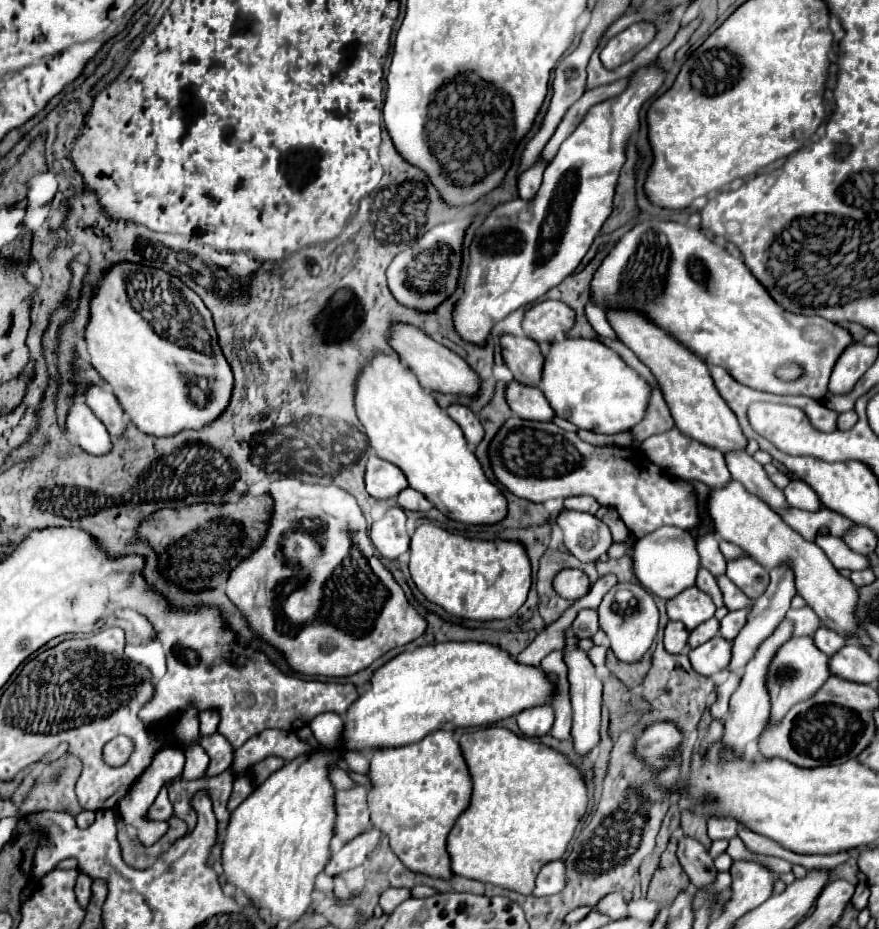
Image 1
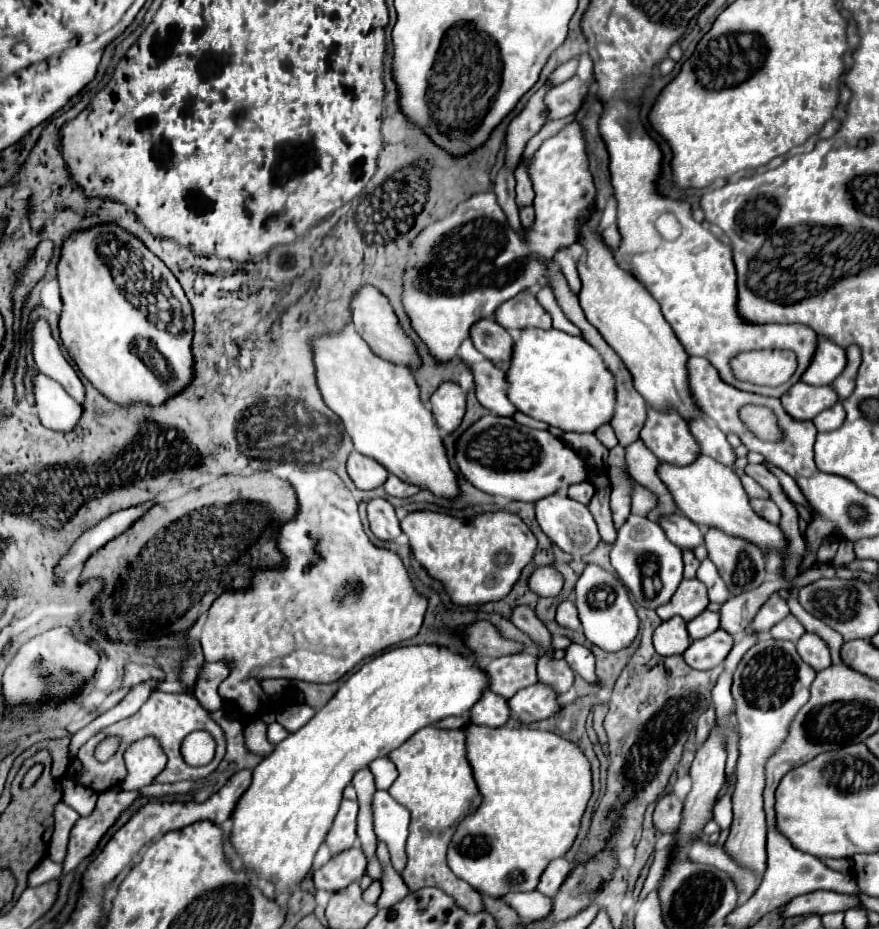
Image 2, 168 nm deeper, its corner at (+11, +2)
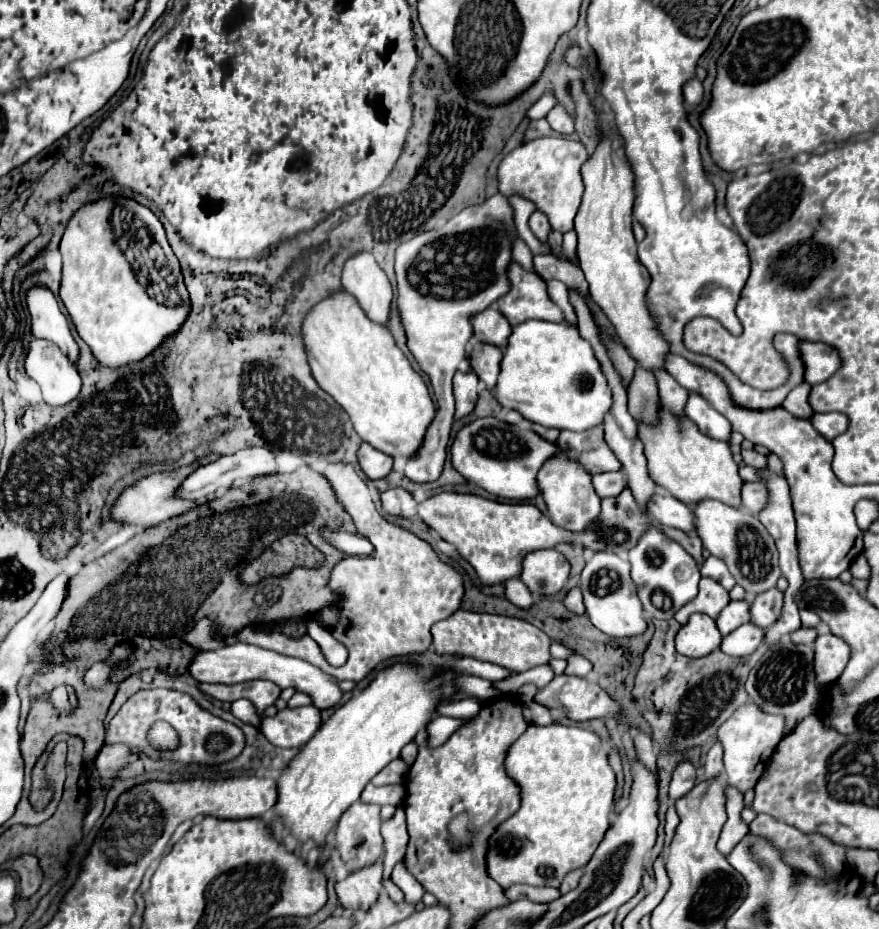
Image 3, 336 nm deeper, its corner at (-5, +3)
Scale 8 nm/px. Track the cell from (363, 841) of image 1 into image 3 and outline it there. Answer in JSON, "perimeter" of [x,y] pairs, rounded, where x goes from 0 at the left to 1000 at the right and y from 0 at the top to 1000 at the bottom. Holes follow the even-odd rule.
{"perimeter":[[[435,925],[405,935],[391,948],[382,950],[382,963],[389,976],[416,981],[435,959]]]}

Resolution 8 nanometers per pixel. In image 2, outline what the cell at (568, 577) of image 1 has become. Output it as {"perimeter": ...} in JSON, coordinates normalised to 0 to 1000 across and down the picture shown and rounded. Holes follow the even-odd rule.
{"perimeter":[[[610,609],[601,622],[601,633],[612,642],[633,642],[639,626],[639,618],[630,609]]]}

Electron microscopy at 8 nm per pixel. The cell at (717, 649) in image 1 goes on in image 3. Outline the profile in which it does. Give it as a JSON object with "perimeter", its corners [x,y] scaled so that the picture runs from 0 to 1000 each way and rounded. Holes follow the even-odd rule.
{"perimeter":[[[849,671],[821,688],[819,701],[830,707],[849,707],[858,703],[858,699],[867,692],[867,688],[869,688],[869,679],[860,677],[860,673],[856,671]]]}

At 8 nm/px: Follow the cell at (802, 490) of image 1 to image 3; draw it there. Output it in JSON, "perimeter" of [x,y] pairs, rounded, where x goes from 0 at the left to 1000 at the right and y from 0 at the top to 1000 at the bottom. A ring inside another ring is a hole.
{"perimeter":[[[844,483],[844,492],[846,492],[846,498],[849,501],[856,501],[860,505],[871,505],[874,503],[871,490],[867,490],[862,485],[849,485],[849,483]]]}

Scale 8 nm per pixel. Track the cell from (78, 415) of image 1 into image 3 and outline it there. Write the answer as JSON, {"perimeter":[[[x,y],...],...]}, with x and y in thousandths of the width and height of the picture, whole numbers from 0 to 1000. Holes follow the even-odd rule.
{"perimeter":[[[39,365],[30,384],[30,402],[46,414],[50,432],[59,438],[82,434],[93,419],[93,410],[82,391],[57,367]]]}

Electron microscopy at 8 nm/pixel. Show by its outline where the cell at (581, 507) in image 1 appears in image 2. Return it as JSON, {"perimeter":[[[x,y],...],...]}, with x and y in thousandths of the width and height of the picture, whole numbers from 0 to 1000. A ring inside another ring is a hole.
{"perimeter":[[[658,519],[658,521],[651,521],[646,523],[646,534],[662,540],[662,543],[669,543],[676,534],[676,523],[671,519]]]}

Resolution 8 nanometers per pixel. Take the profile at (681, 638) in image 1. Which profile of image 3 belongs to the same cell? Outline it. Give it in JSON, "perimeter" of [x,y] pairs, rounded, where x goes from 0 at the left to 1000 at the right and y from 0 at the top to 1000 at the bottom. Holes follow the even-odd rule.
{"perimeter":[[[790,660],[769,684],[769,701],[780,707],[803,707],[819,696],[819,690],[821,684],[815,677],[812,666]]]}

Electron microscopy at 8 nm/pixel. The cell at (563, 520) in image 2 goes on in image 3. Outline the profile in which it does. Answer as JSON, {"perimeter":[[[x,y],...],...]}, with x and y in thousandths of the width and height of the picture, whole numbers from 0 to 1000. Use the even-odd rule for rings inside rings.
{"perimeter":[[[633,490],[619,498],[619,503],[612,509],[612,522],[621,539],[626,559],[637,569],[664,574],[669,565],[676,563],[678,557],[683,554],[683,535],[673,526],[671,509],[664,507],[655,496],[646,494],[644,490]]]}

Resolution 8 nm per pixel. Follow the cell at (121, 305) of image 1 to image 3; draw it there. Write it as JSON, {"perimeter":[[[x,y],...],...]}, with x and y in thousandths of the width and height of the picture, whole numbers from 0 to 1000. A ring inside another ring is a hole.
{"perimeter":[[[121,212],[86,227],[68,259],[68,272],[73,279],[68,320],[89,361],[105,376],[116,395],[134,397],[159,391],[182,376],[189,365],[198,363],[212,348],[218,324],[209,307],[205,283],[189,259],[184,240],[171,225],[155,216],[143,212]]]}

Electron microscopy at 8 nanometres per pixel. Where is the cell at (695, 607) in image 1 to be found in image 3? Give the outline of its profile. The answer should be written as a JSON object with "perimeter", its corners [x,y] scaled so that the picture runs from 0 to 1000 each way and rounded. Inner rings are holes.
{"perimeter":[[[799,621],[796,632],[794,632],[794,640],[785,649],[780,649],[776,656],[771,656],[767,666],[774,673],[778,673],[787,660],[801,660],[801,662],[815,666],[817,660],[828,651],[828,647],[830,647],[828,636],[824,636],[812,623]]]}

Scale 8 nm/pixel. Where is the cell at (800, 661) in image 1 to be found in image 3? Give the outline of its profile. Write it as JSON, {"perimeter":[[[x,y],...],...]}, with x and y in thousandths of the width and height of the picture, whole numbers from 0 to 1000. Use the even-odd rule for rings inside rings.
{"perimeter":[[[899,686],[887,688],[856,718],[846,742],[851,750],[856,752],[856,757],[862,759],[869,767],[876,767],[876,770],[883,767],[892,772],[890,793],[896,793],[910,780],[910,776],[928,767],[933,757],[933,742],[931,742],[928,722],[926,722],[926,699],[922,694],[908,694],[899,690]]]}

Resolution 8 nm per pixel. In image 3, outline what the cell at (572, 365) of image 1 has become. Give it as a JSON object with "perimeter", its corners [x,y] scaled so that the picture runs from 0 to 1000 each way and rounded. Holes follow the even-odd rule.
{"perimeter":[[[608,343],[587,350],[582,354],[569,393],[569,406],[562,427],[567,429],[569,436],[592,442],[605,455],[614,455],[619,460],[633,460],[633,462],[648,462],[648,464],[667,464],[678,457],[685,457],[687,447],[696,436],[696,421],[692,417],[685,393],[676,382],[673,369],[662,365],[658,354],[651,350],[608,346]]]}

